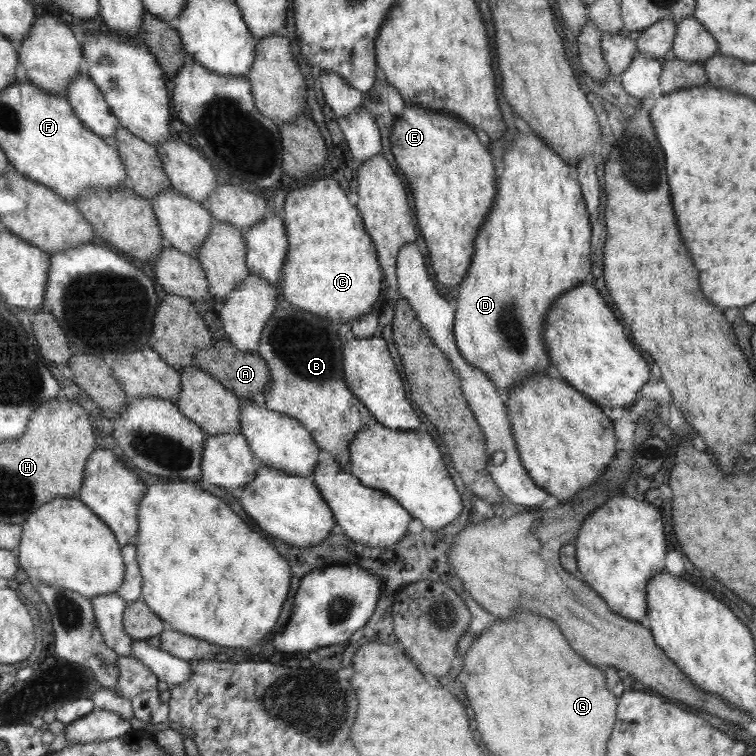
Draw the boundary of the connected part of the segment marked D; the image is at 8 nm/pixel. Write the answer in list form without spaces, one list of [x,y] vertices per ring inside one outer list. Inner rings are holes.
[[[517,132],[515,138],[503,148],[503,174],[497,176],[497,182],[501,182],[501,194],[496,194],[496,204],[493,204],[492,212],[489,212],[483,225],[481,225],[480,232],[476,234],[475,239],[475,253],[471,258],[471,265],[468,267],[467,275],[461,284],[457,286],[456,291],[456,312],[455,320],[453,321],[452,331],[455,345],[461,353],[461,357],[467,361],[467,364],[481,370],[487,379],[495,385],[495,389],[501,395],[507,394],[509,389],[517,385],[519,381],[527,379],[527,377],[547,375],[552,372],[551,362],[548,358],[548,350],[544,344],[544,326],[546,324],[546,316],[552,303],[556,298],[560,297],[561,293],[569,292],[575,285],[579,285],[579,280],[583,280],[589,274],[589,220],[587,220],[587,210],[581,198],[581,191],[579,184],[569,178],[569,165],[541,138],[535,133]]]

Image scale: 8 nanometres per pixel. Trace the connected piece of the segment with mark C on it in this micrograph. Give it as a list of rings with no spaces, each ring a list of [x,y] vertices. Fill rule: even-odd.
[[[324,177],[312,185],[299,187],[285,195],[281,217],[287,231],[288,256],[285,258],[280,289],[284,305],[325,316],[337,322],[351,322],[369,313],[369,304],[375,302],[381,288],[381,270],[375,258],[372,238],[361,224],[360,214],[345,198],[345,192],[335,180]]]

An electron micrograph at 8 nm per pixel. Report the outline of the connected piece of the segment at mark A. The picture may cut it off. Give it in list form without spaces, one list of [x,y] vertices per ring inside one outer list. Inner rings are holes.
[[[227,338],[220,339],[209,349],[199,349],[193,356],[193,366],[211,375],[237,397],[250,400],[259,400],[265,385],[269,385],[272,380],[268,366],[259,354],[237,350]]]

